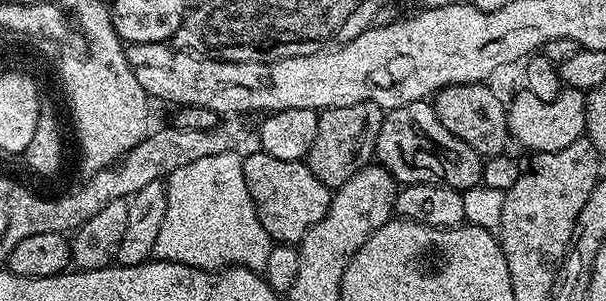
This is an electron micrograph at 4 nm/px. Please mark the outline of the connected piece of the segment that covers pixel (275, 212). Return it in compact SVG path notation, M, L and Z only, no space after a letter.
M255 150L252 156L243 156L243 173L261 226L265 226L272 241L280 245L298 245L305 233L325 218L331 205L332 189L323 185L303 160L282 160Z

